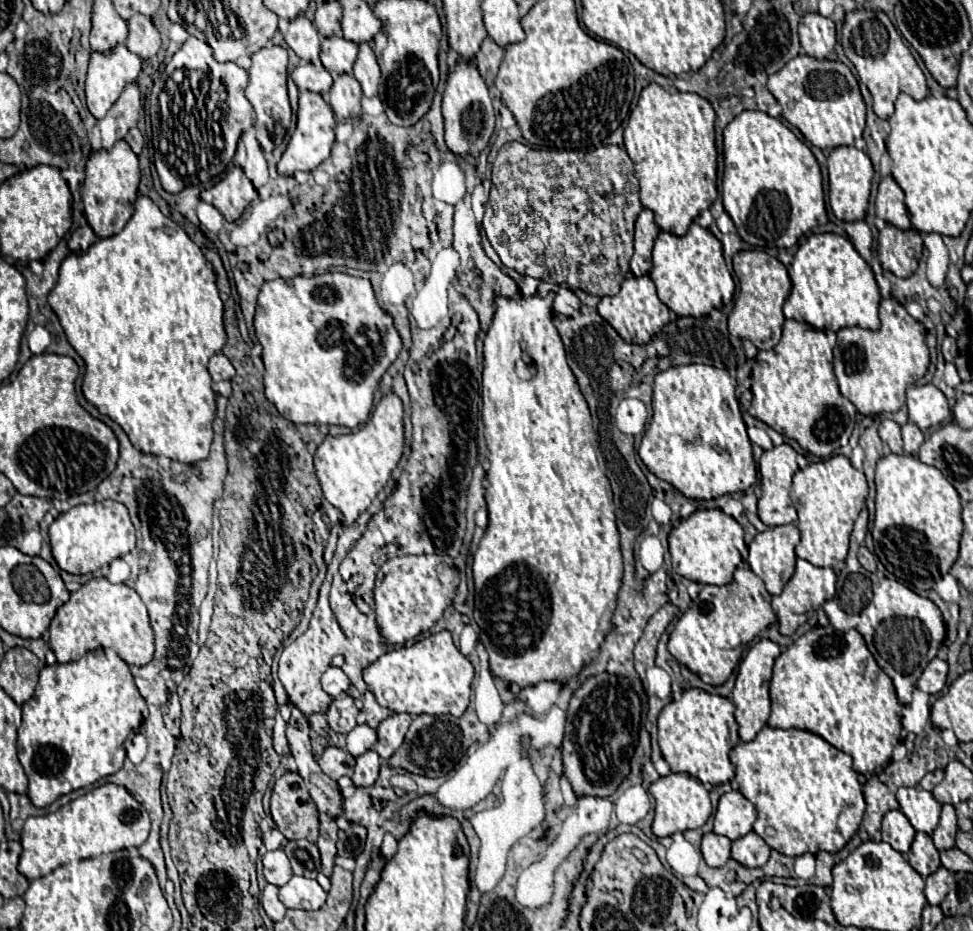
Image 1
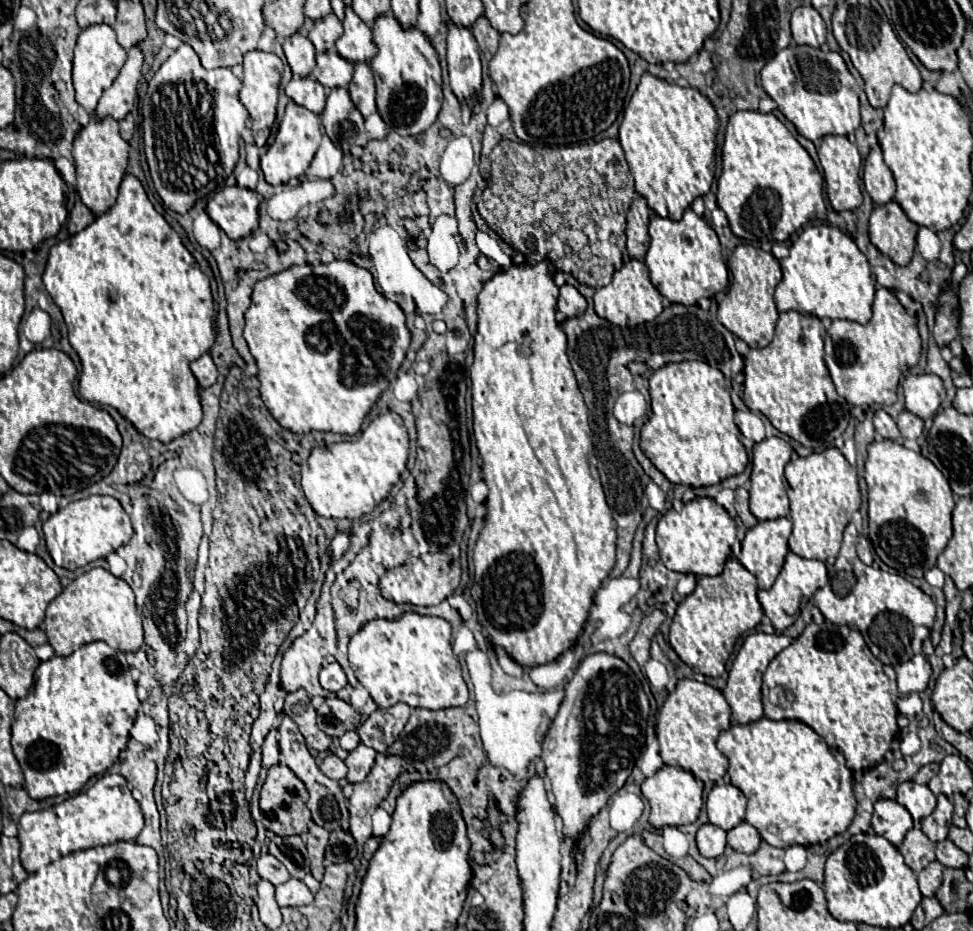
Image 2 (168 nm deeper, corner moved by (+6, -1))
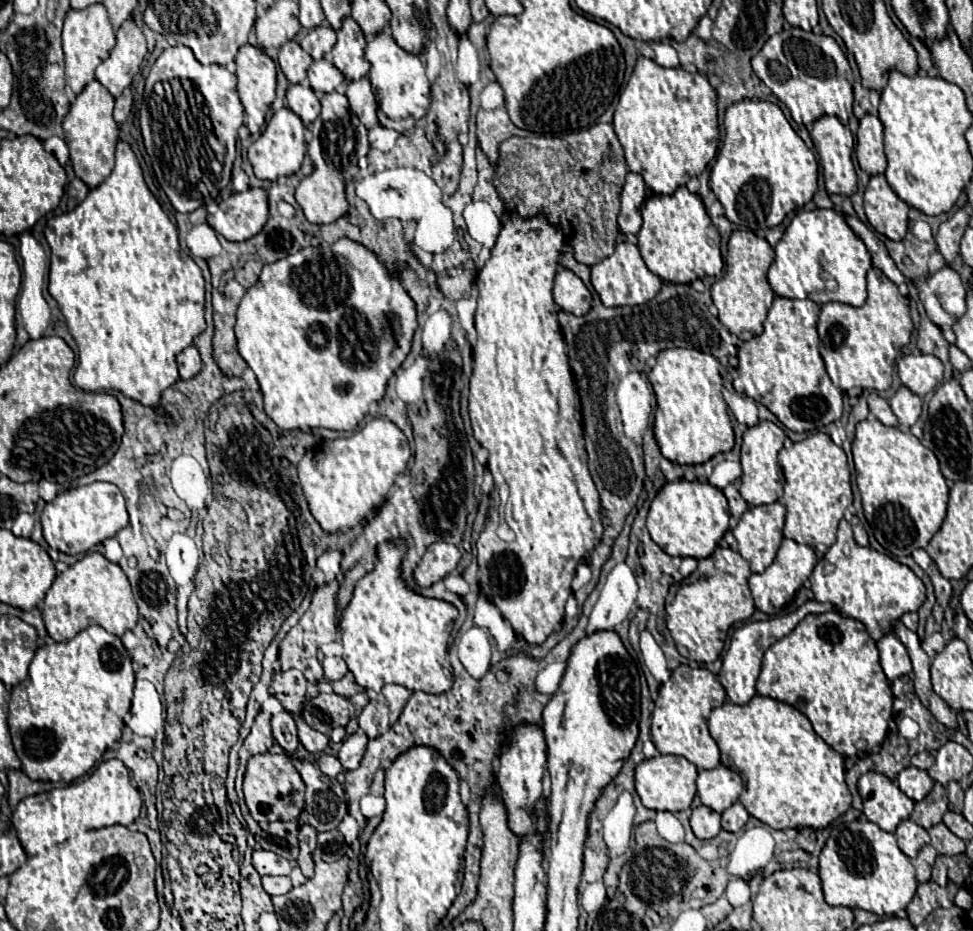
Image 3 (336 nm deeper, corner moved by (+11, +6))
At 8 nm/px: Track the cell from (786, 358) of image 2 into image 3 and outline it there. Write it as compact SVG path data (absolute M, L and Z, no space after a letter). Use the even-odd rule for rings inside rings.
M775 297L763 323L763 333L745 341L737 351L738 377L733 381L734 389L763 403L795 433L815 433L837 421L843 411L841 389L829 381L819 355L817 313L815 301Z

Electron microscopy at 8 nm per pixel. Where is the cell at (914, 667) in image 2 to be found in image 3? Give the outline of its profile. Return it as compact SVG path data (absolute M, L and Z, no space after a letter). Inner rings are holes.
M893 633L881 637L881 641L877 641L877 649L881 657L881 667L889 681L911 673L911 659L907 655L907 649Z

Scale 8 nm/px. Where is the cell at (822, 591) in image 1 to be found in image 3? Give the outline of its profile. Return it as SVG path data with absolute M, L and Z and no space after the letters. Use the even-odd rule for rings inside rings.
M783 539L775 561L763 573L753 573L749 577L749 589L755 599L755 607L769 616L781 613L783 605L789 603L795 597L795 593L803 587L803 583L809 579L815 563L817 563L817 557L813 547L799 545L791 539Z

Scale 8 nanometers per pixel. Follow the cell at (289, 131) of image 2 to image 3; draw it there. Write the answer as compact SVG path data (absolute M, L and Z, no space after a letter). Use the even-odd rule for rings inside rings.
M283 107L271 117L271 121L267 123L261 137L249 147L249 161L253 165L253 171L255 171L257 179L275 181L281 175L291 175L291 173L299 171L305 153L307 153L305 125L291 109Z

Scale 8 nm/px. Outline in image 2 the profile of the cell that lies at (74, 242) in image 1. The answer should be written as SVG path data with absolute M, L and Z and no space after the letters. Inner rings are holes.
M76 202L74 210L70 212L70 220L68 220L70 236L74 236L74 232L80 232L82 228L86 228L86 224L90 224L90 220L94 220L92 212L82 202Z

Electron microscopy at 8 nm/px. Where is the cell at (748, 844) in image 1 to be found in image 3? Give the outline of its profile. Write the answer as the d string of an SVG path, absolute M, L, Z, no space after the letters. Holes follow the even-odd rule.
M737 801L737 803L733 803L729 809L723 811L723 821L721 821L721 825L723 825L725 831L737 833L737 831L741 831L741 829L745 827L747 819L749 819L747 809Z

